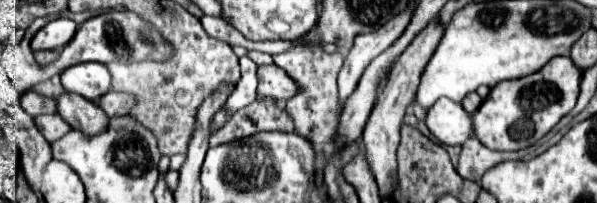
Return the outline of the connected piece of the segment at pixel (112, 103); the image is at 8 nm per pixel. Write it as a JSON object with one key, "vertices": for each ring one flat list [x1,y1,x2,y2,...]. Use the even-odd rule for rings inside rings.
{"vertices":[[108,92,104,96,104,102,102,102,102,108,108,116,112,114,126,114,130,112,130,108,134,106,134,100,130,94,122,94,122,92]]}

